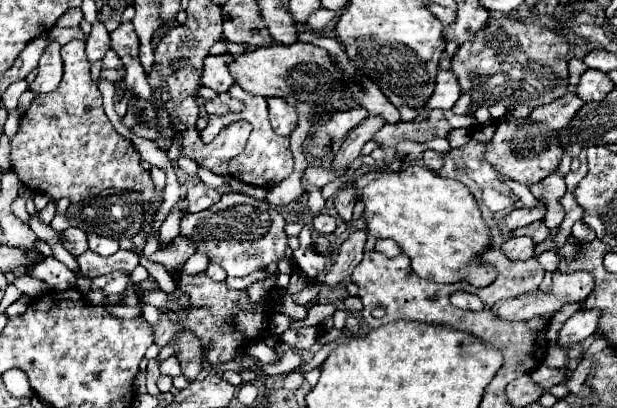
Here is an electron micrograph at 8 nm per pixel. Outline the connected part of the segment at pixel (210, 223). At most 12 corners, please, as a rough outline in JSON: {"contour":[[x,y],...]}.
{"contour":[[231,192],[181,234],[229,276],[283,258],[285,218]]}

